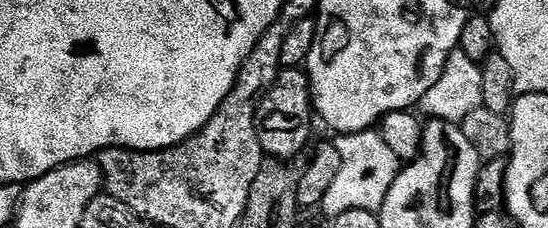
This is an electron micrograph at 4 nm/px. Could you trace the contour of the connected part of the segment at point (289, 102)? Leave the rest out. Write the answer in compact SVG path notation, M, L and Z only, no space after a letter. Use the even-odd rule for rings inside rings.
M283 68L272 90L268 90L268 94L264 94L264 98L258 103L256 134L260 138L263 153L267 157L287 162L293 161L293 156L300 155L302 151L305 153L311 143L310 116L312 120L310 77L302 68Z

